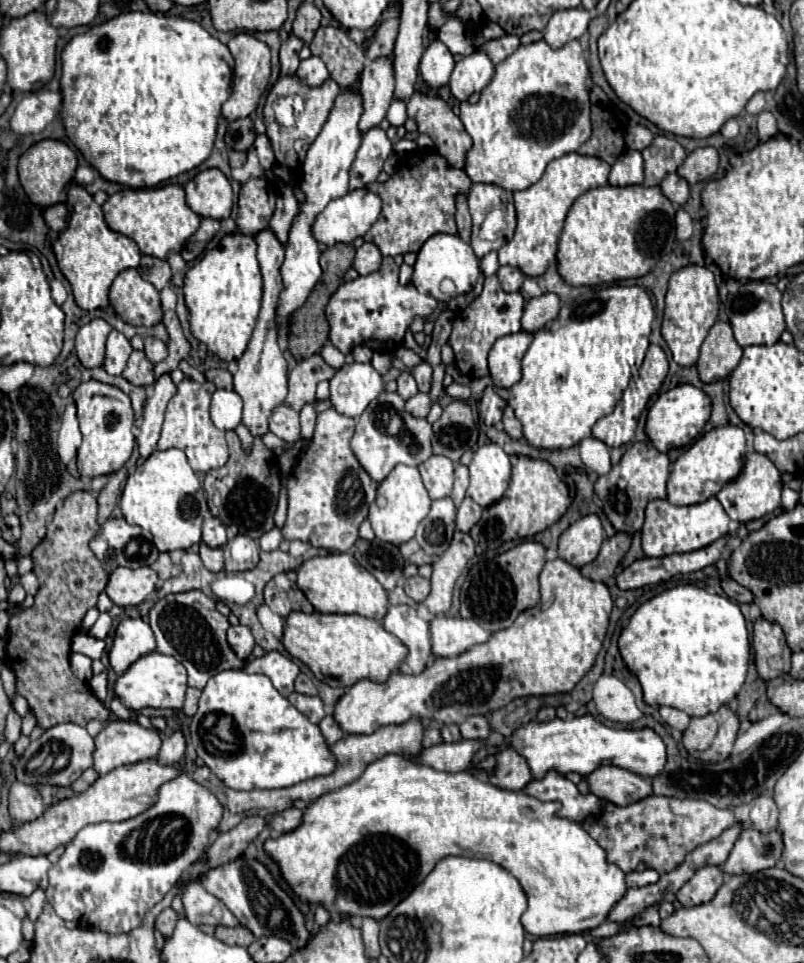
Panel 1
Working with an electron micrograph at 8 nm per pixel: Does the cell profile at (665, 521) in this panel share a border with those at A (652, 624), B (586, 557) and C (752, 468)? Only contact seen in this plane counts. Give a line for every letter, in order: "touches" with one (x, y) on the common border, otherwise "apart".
A: apart
B: apart
C: touches (724, 509)

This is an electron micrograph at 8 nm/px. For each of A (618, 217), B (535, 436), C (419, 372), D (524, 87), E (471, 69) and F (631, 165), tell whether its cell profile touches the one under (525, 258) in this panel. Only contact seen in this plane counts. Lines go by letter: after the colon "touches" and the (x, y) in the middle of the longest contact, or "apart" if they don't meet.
A: touches (566, 215)
B: touches (546, 269)
C: apart
D: touches (544, 171)
E: apart
F: touches (608, 174)

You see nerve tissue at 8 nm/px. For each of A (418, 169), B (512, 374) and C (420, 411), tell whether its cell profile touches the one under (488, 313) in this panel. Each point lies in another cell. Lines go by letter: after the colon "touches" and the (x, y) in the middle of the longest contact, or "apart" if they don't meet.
A: apart
B: touches (492, 346)
C: apart

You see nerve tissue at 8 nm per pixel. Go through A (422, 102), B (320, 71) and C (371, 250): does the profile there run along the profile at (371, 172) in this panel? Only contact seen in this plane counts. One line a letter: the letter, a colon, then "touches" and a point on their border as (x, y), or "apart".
A: apart
B: apart
C: apart

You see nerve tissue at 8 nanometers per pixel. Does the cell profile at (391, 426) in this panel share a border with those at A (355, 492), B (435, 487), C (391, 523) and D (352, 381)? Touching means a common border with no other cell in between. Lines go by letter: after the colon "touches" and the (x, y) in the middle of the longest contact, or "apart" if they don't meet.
A: touches (356, 457)
B: touches (426, 459)
C: touches (394, 466)
D: touches (368, 404)

